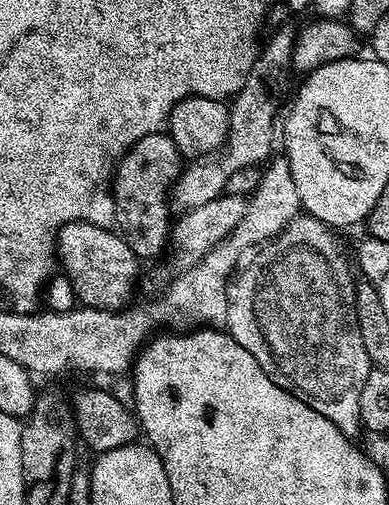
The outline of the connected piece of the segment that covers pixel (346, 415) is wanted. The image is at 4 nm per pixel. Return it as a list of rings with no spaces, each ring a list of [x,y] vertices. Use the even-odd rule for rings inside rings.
[[[299,215],[295,217],[283,233],[279,233],[277,237],[273,237],[271,241],[261,246],[231,277],[230,287],[226,290],[228,295],[228,315],[226,319],[231,326],[233,324],[250,324],[254,328],[250,337],[262,348],[260,360],[266,374],[272,379],[272,383],[276,383],[281,389],[286,389],[293,397],[299,397],[305,405],[310,405],[317,413],[328,418],[345,437],[354,439],[357,438],[357,433],[361,434],[363,432],[362,417],[360,416],[360,391],[364,391],[364,379],[368,379],[372,364],[367,352],[364,351],[363,340],[360,339],[360,328],[357,327],[357,284],[356,278],[354,279],[356,269],[352,264],[351,254],[350,257],[346,254],[346,249],[337,236],[341,237],[333,228],[326,226],[322,221],[317,221],[312,216]]]

